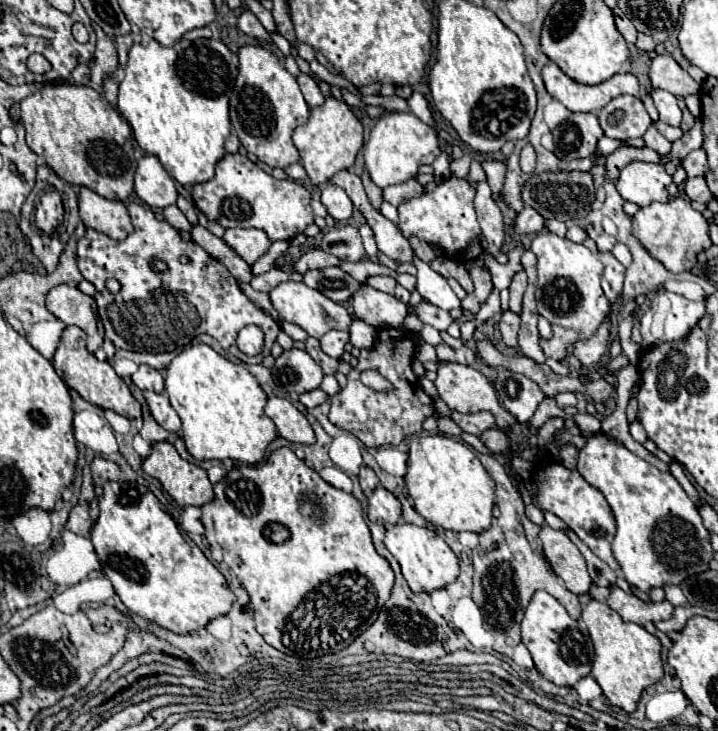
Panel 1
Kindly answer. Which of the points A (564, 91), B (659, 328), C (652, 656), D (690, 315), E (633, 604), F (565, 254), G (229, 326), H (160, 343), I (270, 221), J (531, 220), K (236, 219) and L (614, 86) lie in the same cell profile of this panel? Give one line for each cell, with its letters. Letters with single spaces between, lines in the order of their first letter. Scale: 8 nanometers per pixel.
A L
B D
C
E
F
G H
I K
J

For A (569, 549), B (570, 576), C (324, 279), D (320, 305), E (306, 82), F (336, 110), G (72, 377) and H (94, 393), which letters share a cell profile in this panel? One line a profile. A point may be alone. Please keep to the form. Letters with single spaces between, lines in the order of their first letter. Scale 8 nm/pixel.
A B
C
D
E
F
G H

